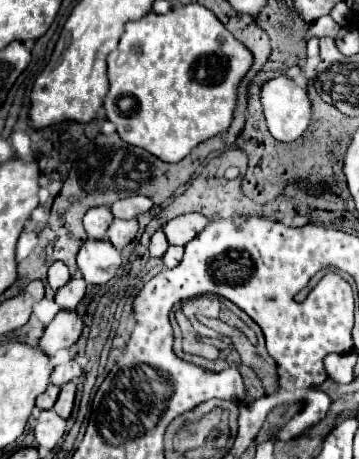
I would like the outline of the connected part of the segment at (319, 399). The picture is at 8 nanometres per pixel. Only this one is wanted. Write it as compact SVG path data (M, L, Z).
M317 390L315 394L309 394L309 396L303 396L299 402L305 404L305 408L301 408L284 428L279 429L275 433L275 437L278 440L289 441L295 438L296 435L303 434L307 428L319 424L327 412L329 412L329 406L331 406L331 398Z

